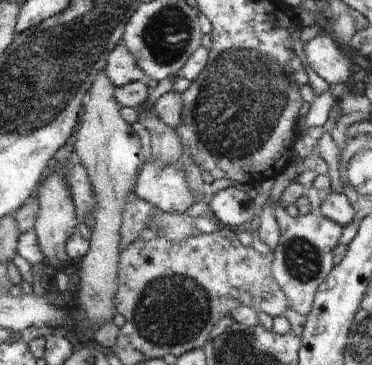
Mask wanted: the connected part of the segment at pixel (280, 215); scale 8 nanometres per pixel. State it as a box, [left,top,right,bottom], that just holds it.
[270,205,342,315]

